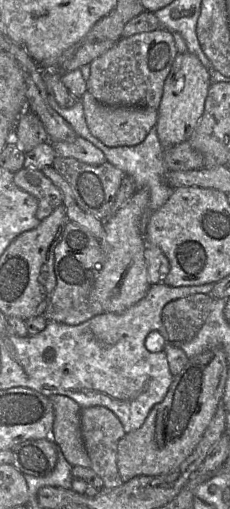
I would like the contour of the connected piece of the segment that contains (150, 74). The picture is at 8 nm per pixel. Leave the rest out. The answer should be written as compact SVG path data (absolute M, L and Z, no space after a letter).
M157 29L122 37L113 48L89 64L87 92L97 101L108 106L157 109L161 102L164 82L177 53L174 37L168 30Z

